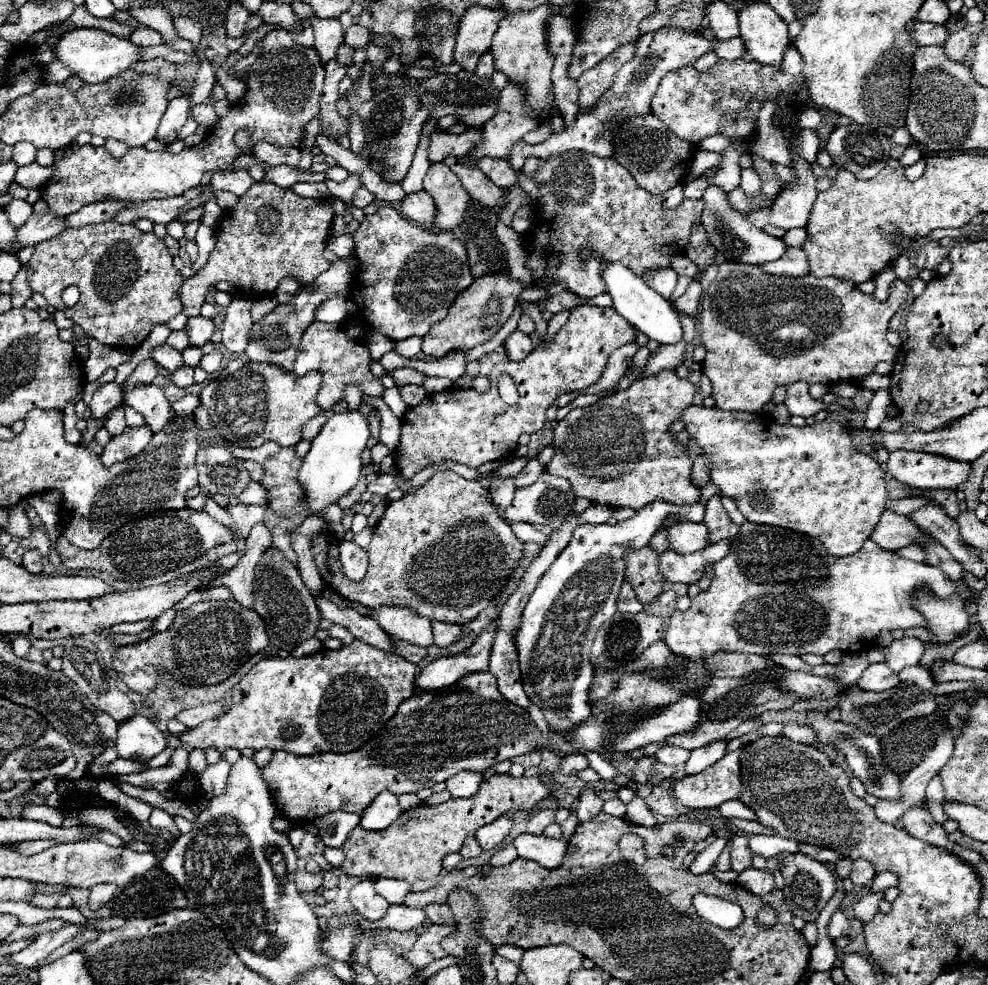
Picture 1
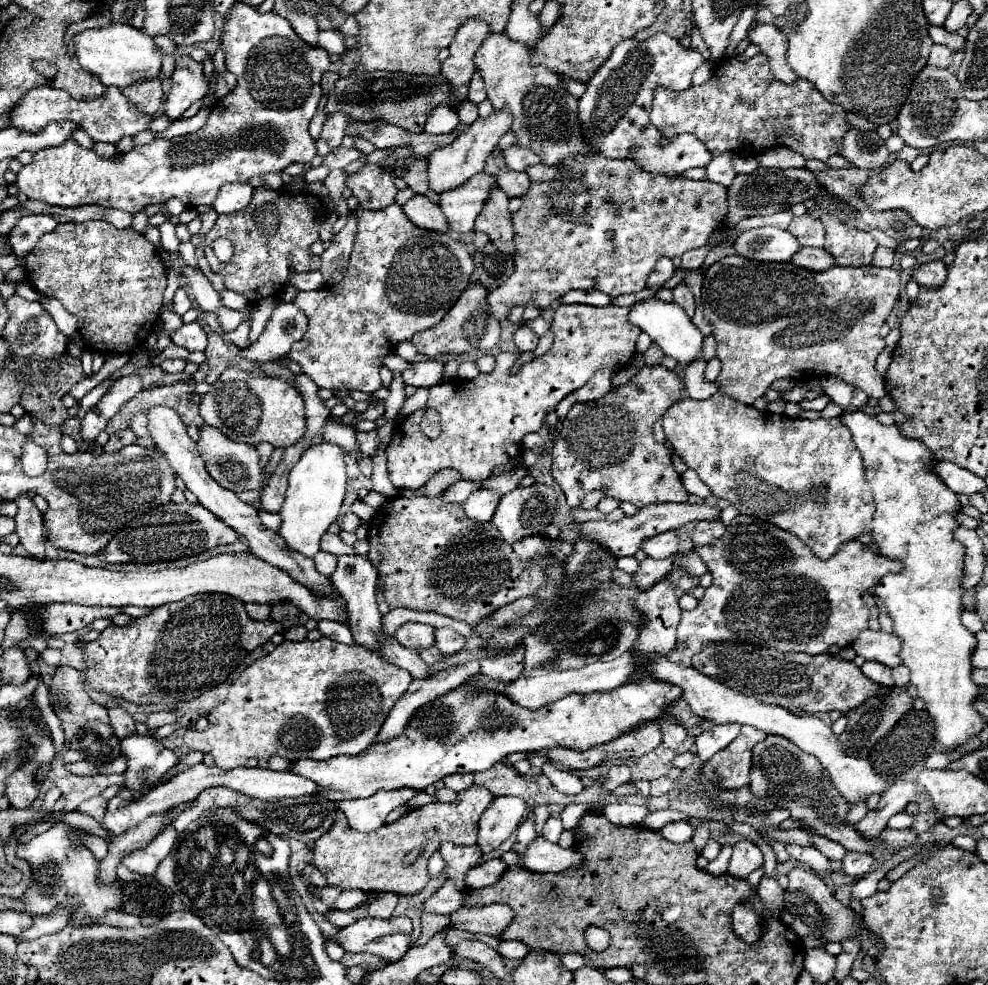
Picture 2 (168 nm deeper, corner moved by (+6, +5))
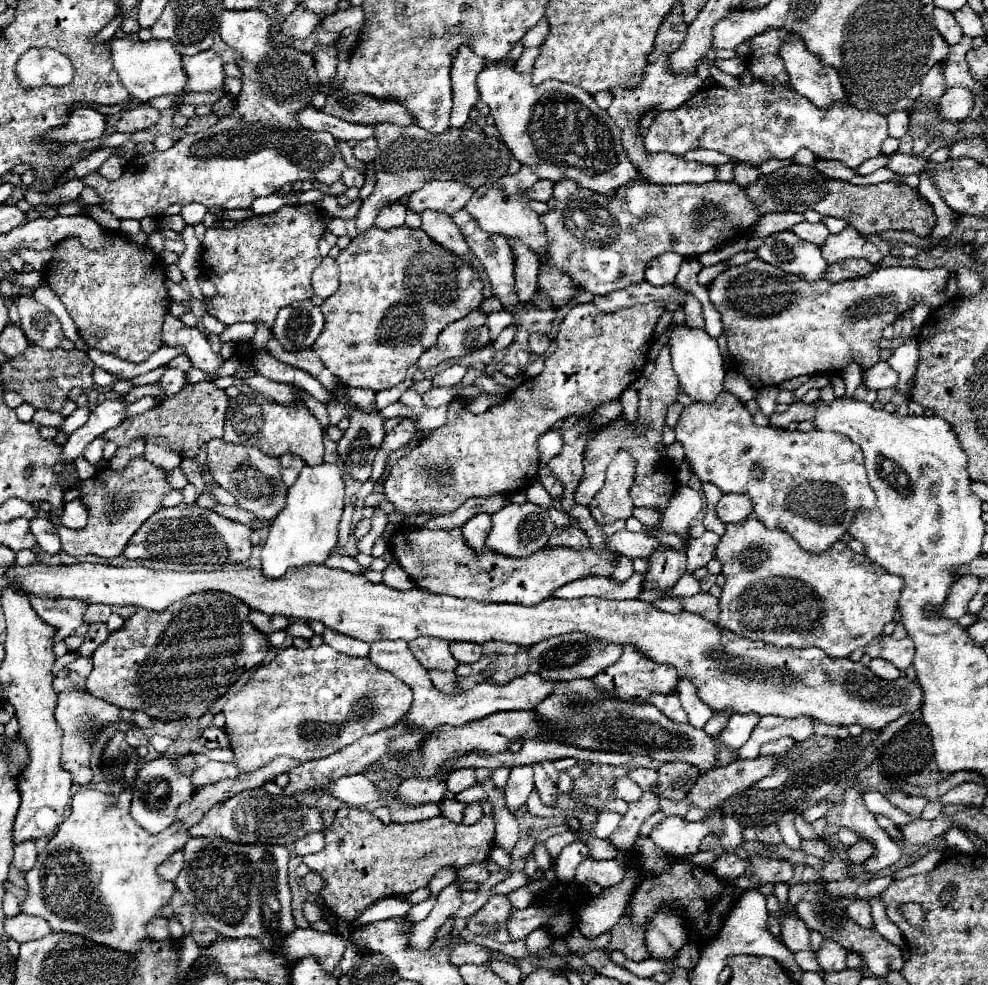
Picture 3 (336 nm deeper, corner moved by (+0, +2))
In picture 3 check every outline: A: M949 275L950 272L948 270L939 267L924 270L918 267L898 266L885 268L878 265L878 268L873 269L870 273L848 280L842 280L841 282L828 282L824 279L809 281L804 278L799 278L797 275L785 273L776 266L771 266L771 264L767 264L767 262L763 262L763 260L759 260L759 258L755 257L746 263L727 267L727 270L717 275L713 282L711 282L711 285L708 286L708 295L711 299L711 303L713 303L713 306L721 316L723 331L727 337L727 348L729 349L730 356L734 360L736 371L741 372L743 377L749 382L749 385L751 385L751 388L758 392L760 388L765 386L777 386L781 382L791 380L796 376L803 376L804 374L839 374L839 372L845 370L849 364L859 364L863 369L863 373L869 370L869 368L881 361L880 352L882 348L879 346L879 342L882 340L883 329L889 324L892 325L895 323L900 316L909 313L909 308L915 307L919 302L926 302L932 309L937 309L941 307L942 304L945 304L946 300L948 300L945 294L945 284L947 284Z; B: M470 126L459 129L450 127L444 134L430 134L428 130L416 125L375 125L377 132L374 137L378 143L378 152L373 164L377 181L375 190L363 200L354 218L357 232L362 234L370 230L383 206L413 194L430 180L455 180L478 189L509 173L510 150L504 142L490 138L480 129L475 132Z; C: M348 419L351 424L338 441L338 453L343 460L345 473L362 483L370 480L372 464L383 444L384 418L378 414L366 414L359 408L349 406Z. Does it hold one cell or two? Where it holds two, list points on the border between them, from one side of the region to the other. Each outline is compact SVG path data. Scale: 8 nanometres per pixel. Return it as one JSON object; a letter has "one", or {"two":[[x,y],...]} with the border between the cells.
{"A":"one","B":"one","C":"one"}

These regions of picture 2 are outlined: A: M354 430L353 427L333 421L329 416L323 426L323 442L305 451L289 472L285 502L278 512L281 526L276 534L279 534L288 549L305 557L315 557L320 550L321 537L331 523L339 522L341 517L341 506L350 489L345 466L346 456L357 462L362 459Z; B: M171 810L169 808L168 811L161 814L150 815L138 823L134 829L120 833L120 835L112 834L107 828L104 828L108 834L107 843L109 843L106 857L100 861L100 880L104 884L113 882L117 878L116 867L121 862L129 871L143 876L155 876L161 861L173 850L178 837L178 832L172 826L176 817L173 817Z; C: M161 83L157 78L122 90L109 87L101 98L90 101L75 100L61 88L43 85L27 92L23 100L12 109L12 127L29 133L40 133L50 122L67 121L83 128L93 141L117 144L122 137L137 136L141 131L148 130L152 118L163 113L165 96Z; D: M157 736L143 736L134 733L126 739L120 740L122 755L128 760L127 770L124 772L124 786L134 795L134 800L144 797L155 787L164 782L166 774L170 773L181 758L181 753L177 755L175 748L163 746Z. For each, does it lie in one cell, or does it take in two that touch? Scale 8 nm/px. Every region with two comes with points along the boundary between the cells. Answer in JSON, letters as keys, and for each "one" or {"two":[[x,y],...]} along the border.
{"A":{"two":[[323,440],[338,444],[348,455]]},"B":{"two":[[171,826],[168,825],[144,847],[127,854],[122,861]]},"C":{"two":[[121,90],[120,92],[143,114],[152,117]]},"D":"one"}

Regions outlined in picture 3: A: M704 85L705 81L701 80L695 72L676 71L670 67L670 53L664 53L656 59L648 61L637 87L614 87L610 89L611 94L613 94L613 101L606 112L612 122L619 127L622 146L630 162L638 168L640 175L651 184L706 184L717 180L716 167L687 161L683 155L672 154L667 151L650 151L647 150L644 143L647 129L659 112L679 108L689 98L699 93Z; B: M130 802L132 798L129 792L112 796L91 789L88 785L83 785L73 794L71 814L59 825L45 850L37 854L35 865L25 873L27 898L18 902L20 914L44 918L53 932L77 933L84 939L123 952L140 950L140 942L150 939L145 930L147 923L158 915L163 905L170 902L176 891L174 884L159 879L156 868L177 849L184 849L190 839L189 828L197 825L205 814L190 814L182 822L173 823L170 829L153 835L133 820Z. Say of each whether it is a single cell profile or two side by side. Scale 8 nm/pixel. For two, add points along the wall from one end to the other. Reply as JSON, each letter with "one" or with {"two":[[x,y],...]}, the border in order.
{"A":"one","B":"one"}

